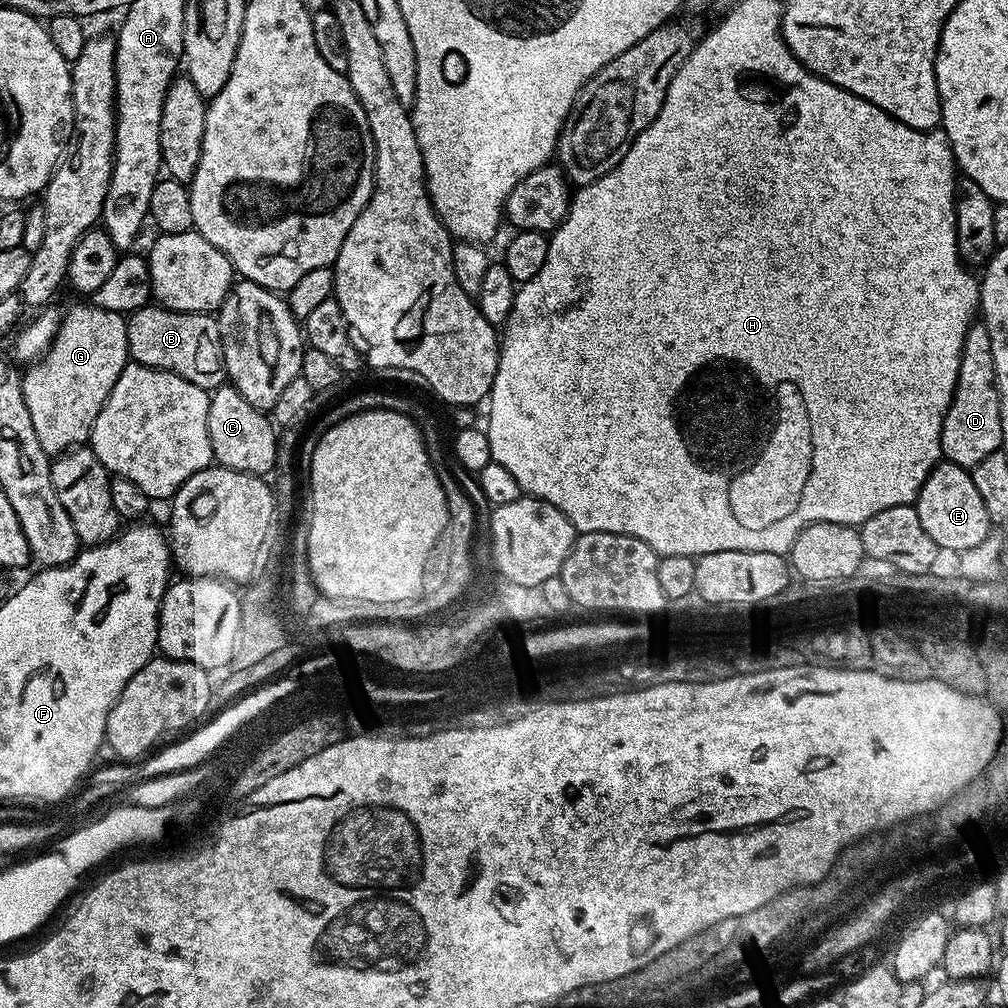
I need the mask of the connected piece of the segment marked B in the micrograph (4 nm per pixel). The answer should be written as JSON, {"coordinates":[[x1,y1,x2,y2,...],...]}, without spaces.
{"coordinates":[[145,306,131,313,127,321,128,355,135,363,173,372,199,388,215,390,225,383,220,321,215,315]]}

